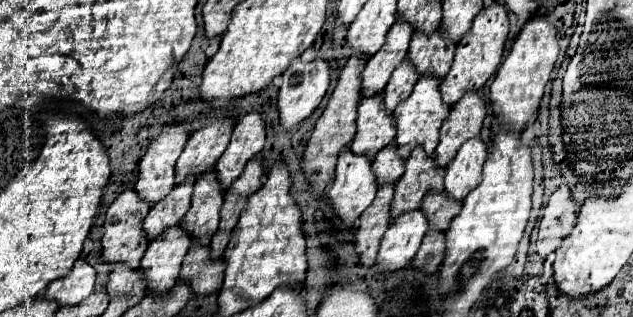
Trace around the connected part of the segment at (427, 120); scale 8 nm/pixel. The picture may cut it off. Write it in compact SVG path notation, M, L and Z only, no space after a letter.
M419 79L411 97L405 99L403 103L399 103L399 107L393 111L393 115L395 115L393 119L395 119L395 127L397 127L395 145L399 149L399 157L407 159L417 145L421 145L425 149L425 153L431 157L439 143L441 123L449 117L449 111L451 109L447 105L443 105L443 101L441 101L439 79Z

